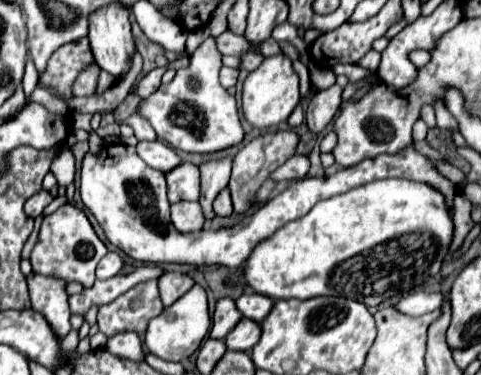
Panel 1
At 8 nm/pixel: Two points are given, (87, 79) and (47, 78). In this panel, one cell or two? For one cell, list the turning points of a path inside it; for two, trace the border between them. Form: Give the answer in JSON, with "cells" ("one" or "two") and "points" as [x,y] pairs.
{"cells":"two","points":[[72,96],[71,87],[77,75],[85,67],[95,63]]}

